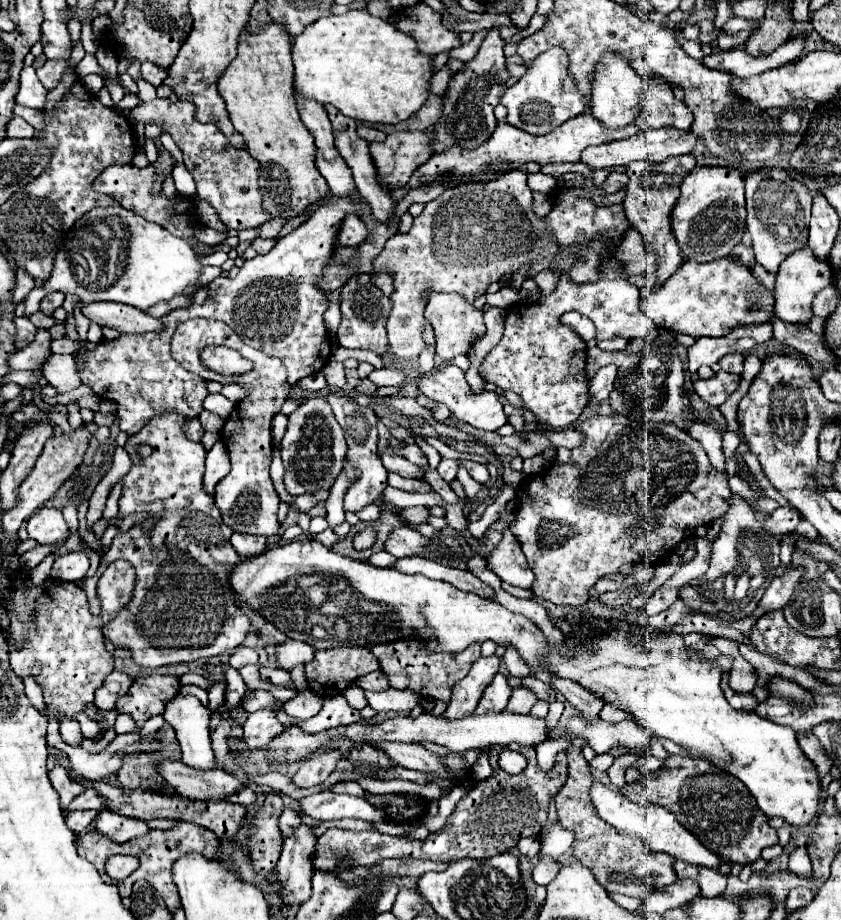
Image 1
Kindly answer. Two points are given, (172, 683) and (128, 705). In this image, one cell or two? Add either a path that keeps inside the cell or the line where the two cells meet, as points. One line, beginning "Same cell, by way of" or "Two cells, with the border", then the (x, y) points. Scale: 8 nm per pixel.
Same cell, by way of (147, 694)

